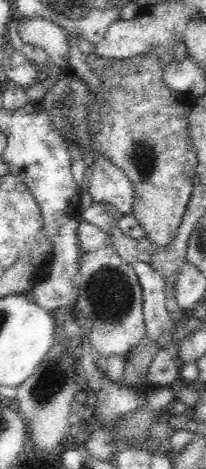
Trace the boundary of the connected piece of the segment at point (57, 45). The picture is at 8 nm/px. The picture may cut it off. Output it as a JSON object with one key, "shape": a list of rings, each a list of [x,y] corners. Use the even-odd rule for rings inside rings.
{"shape":[[[24,16],[19,18],[19,21],[18,29],[22,42],[47,52],[46,68],[49,66],[69,67],[68,49],[71,44],[67,40],[68,34],[60,26],[56,26],[54,22],[41,16]]]}

